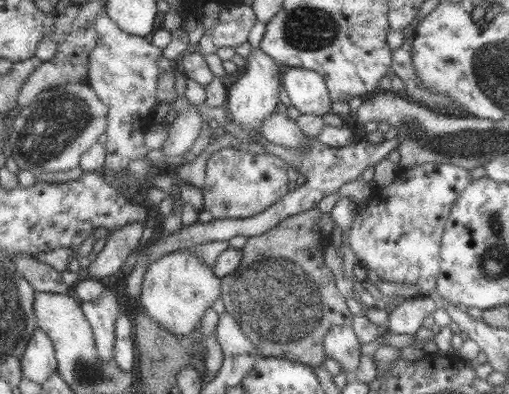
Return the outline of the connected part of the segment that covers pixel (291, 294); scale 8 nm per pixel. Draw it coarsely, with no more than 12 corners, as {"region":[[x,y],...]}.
{"region":[[319,209],[246,239],[225,311],[260,356],[316,367],[352,313]]}

